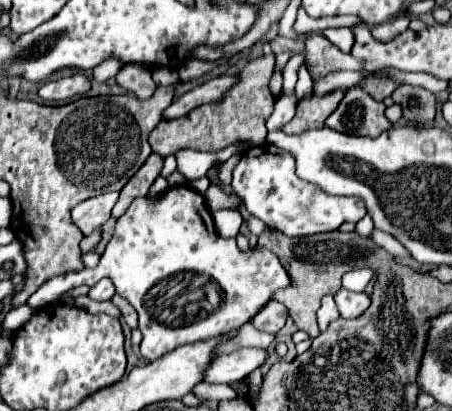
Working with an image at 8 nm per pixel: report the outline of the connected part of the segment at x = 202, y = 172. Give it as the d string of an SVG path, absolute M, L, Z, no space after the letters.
M243 141L243 143L235 143L219 153L201 153L201 151L177 151L177 169L183 173L187 184L197 179L197 177L205 177L207 171L217 163L217 161L227 161L231 155L235 153L243 153L245 149L249 149L251 143Z

